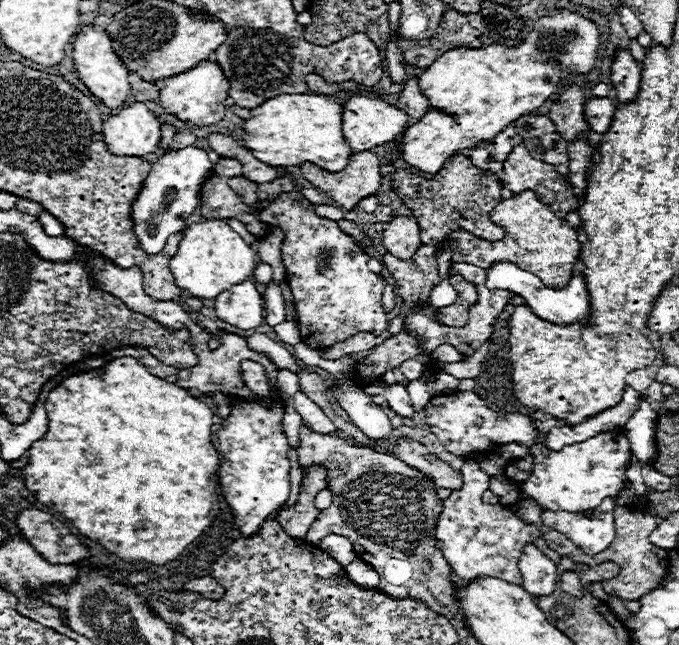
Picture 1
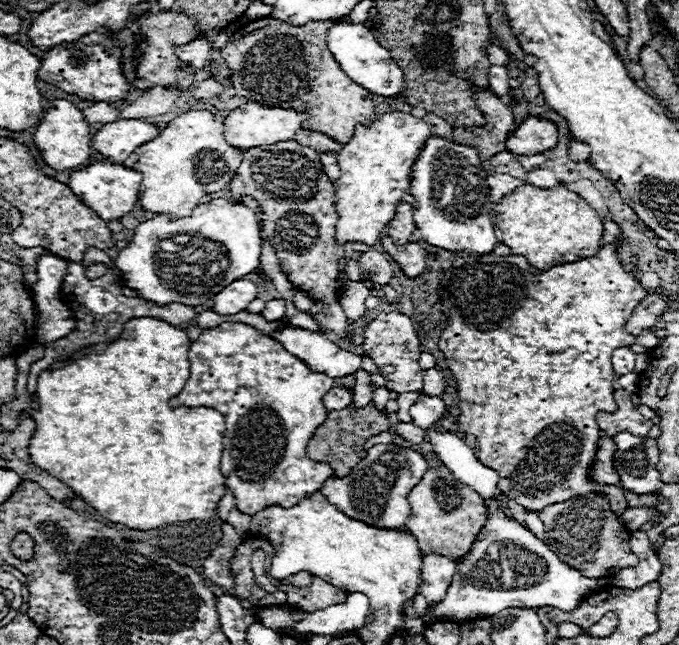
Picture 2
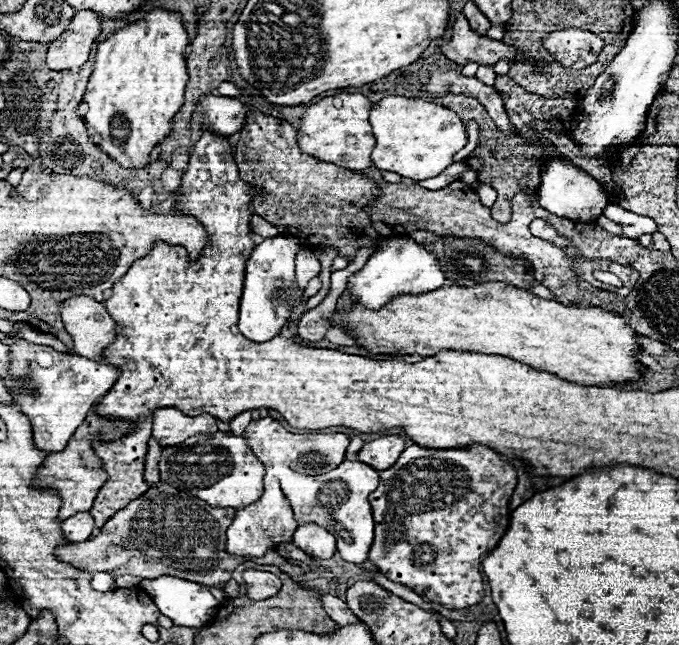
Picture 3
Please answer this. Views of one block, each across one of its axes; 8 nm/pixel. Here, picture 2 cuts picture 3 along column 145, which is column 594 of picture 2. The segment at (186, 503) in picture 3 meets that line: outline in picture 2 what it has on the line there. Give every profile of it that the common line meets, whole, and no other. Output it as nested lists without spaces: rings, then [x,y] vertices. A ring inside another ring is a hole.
[[[590,492],[586,496],[576,496],[566,502],[546,506],[538,512],[538,518],[544,522],[546,540],[552,552],[588,578],[604,578],[622,568],[634,568],[638,564],[638,556],[628,546],[630,532],[608,508],[608,498],[604,494]]]

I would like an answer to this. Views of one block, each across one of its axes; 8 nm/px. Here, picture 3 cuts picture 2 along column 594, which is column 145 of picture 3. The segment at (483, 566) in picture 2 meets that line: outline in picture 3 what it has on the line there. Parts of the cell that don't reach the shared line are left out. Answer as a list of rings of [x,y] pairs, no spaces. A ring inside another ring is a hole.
[[[160,576],[156,580],[142,580],[140,588],[152,596],[158,610],[164,616],[168,616],[176,626],[186,626],[186,628],[206,626],[208,622],[212,622],[212,618],[216,616],[216,610],[220,606],[214,600],[214,596],[208,592],[208,586],[196,584],[196,582],[190,582],[190,580],[182,580],[182,578],[176,578],[176,576]]]

